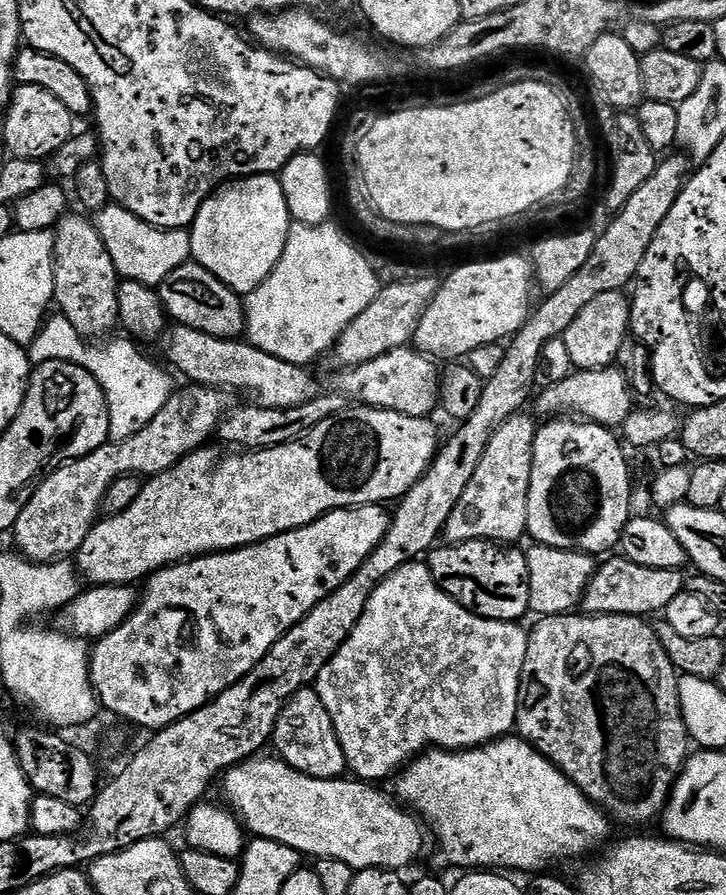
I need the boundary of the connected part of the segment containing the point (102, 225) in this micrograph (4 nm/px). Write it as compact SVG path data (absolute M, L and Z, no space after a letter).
M115 202L95 213L94 223L108 247L117 273L124 280L158 286L170 274L174 274L174 270L189 263L192 255L192 238L185 229L156 228Z

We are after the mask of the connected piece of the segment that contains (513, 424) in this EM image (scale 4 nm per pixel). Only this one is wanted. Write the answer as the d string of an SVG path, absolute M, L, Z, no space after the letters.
M525 414L511 416L490 438L474 478L470 478L462 498L454 506L442 533L449 545L465 544L471 540L516 542L528 531L526 502L530 494L532 447L536 441L538 424Z

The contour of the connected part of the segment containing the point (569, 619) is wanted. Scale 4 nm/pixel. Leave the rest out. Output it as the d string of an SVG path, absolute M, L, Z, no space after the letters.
M565 614L563 616L550 616L547 618L537 619L536 625L530 628L528 632L528 649L526 650L526 658L524 659L524 665L522 666L522 674L520 675L520 701L518 702L518 710L516 711L516 726L515 731L519 733L523 739L527 740L536 751L541 752L546 759L552 761L565 776L568 777L572 783L577 784L581 792L592 801L593 804L599 806L609 817L621 820L624 824L644 824L647 820L652 820L663 813L664 807L668 805L668 798L672 794L672 788L676 784L676 777L684 769L684 761L688 759L690 755L690 739L687 732L687 728L683 722L683 712L680 709L679 702L679 686L678 686L678 671L675 665L672 664L670 658L667 656L666 650L660 644L660 640L656 634L656 629L647 619L639 616L594 616L591 614Z

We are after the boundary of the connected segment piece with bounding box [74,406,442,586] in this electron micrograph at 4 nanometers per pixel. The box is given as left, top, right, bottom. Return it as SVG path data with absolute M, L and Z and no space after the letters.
M352 406L349 412L337 411L327 416L318 426L314 426L304 436L297 440L291 440L288 444L274 446L273 448L262 448L259 450L244 450L240 456L224 456L220 460L220 452L213 446L205 446L188 456L181 456L176 464L162 474L151 477L143 485L141 493L136 501L132 502L129 509L116 515L105 515L97 519L96 525L86 534L86 542L78 549L74 557L74 563L83 579L89 585L99 586L102 584L131 584L135 585L136 580L143 581L160 572L164 568L170 568L173 564L185 563L189 558L198 556L210 556L214 552L230 552L234 548L247 548L250 544L261 544L263 540L274 538L283 532L293 532L318 518L322 518L327 512L333 512L339 508L357 508L363 504L384 504L399 501L411 488L424 477L424 472L430 467L436 458L437 451L442 443L442 436L436 433L436 428L431 419L422 416L407 416L398 414L394 410L382 410L381 408L366 408L363 406Z

